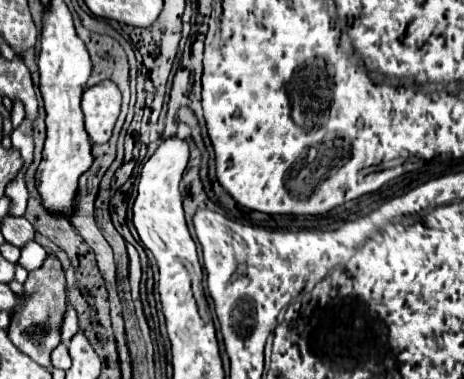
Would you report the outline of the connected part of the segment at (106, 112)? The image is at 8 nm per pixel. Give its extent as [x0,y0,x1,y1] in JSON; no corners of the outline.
[82,80,120,144]

